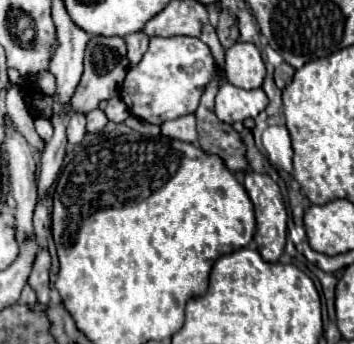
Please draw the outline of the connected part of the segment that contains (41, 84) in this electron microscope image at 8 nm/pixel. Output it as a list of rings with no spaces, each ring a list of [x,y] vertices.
[[[42,73],[38,75],[38,91],[42,91],[44,95],[54,95],[56,93],[56,77],[52,73]]]

